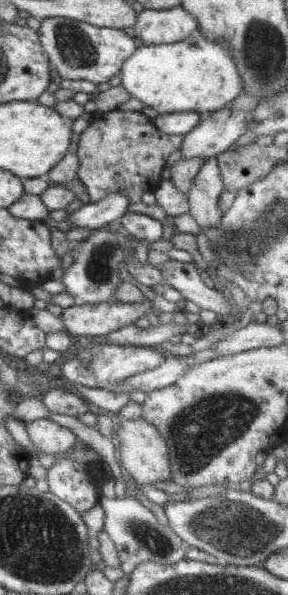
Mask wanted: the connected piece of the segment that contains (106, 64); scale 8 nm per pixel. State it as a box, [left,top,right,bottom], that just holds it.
[39,17,140,83]

